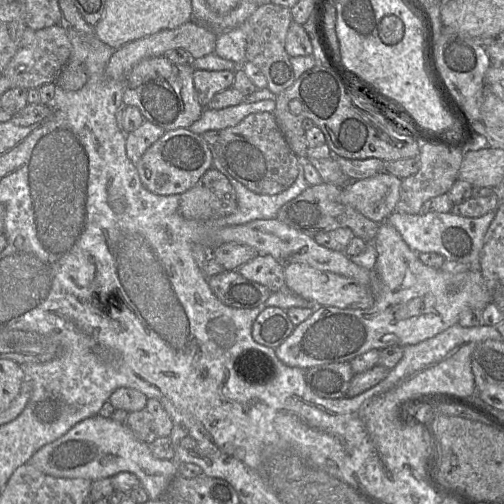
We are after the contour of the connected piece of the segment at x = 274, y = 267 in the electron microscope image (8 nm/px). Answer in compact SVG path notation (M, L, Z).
M258 254L237 271L246 279L266 286L271 292L285 288L285 264L267 254Z

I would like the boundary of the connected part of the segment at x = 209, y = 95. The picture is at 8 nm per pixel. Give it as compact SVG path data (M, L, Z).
M195 70L193 73L193 82L201 106L206 108L215 94L231 88L234 76L234 72L227 70Z

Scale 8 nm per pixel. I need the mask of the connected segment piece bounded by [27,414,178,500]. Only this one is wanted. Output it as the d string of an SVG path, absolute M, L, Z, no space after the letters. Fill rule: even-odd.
M99 414L78 422L62 437L40 448L27 463L54 477L91 481L112 478L120 472L131 472L139 478L151 500L163 499L178 475L176 460L154 457L149 443L138 440L126 423Z

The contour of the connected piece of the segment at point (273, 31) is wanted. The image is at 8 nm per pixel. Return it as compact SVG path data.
M267 1L240 26L246 34L246 62L260 69L267 80L267 89L275 96L293 85L295 77L290 57L285 50L285 40L292 23L290 9Z

